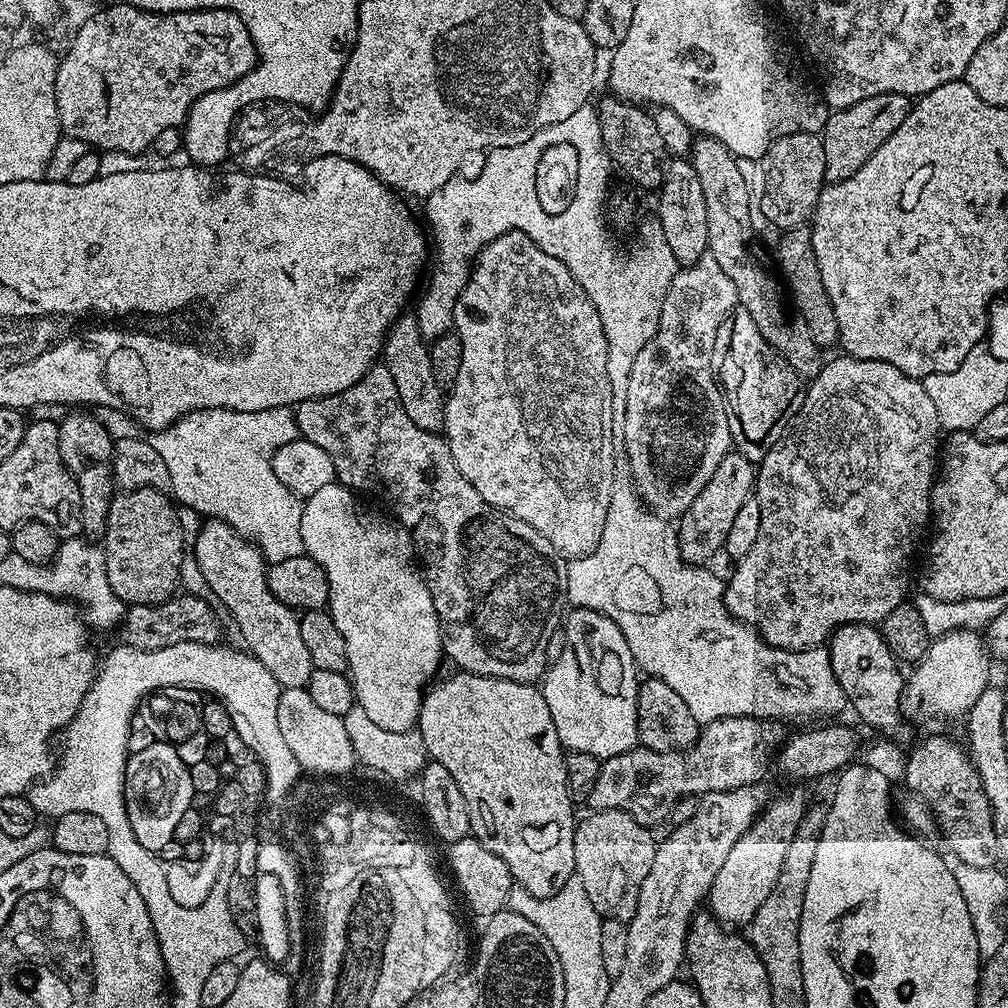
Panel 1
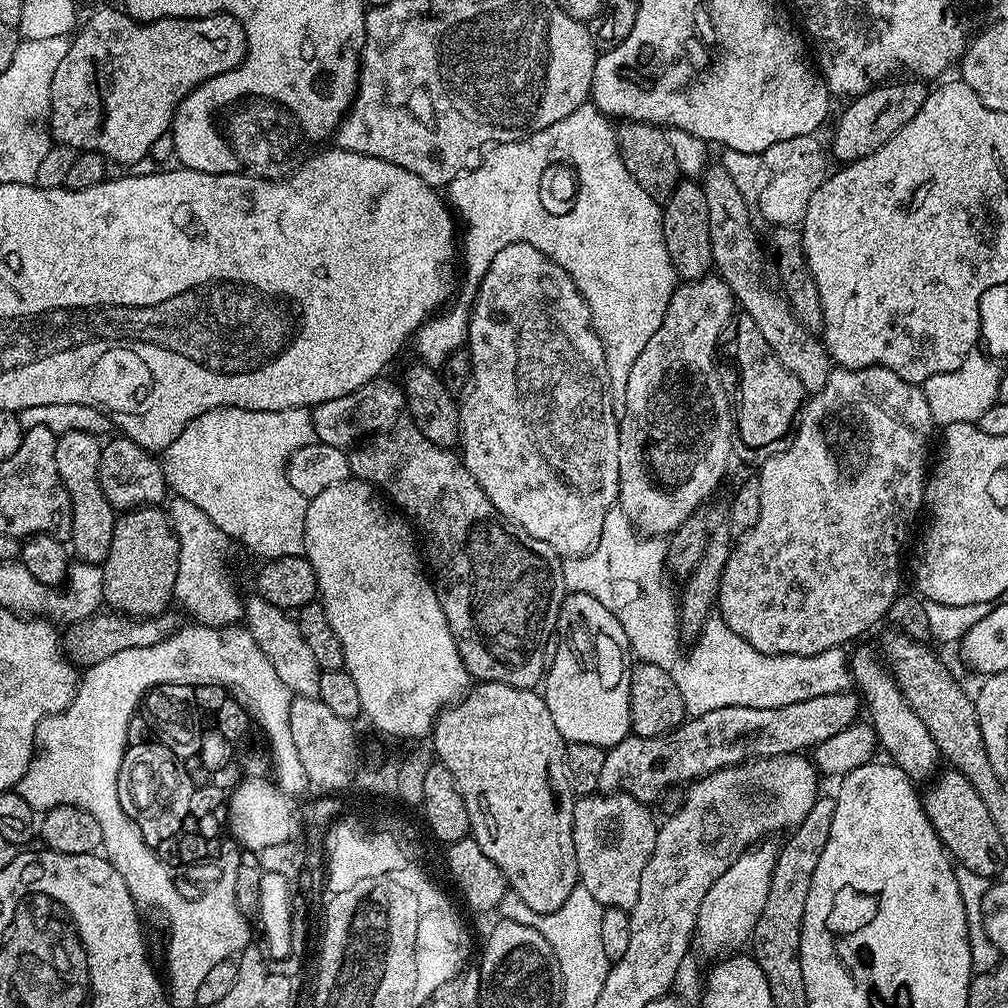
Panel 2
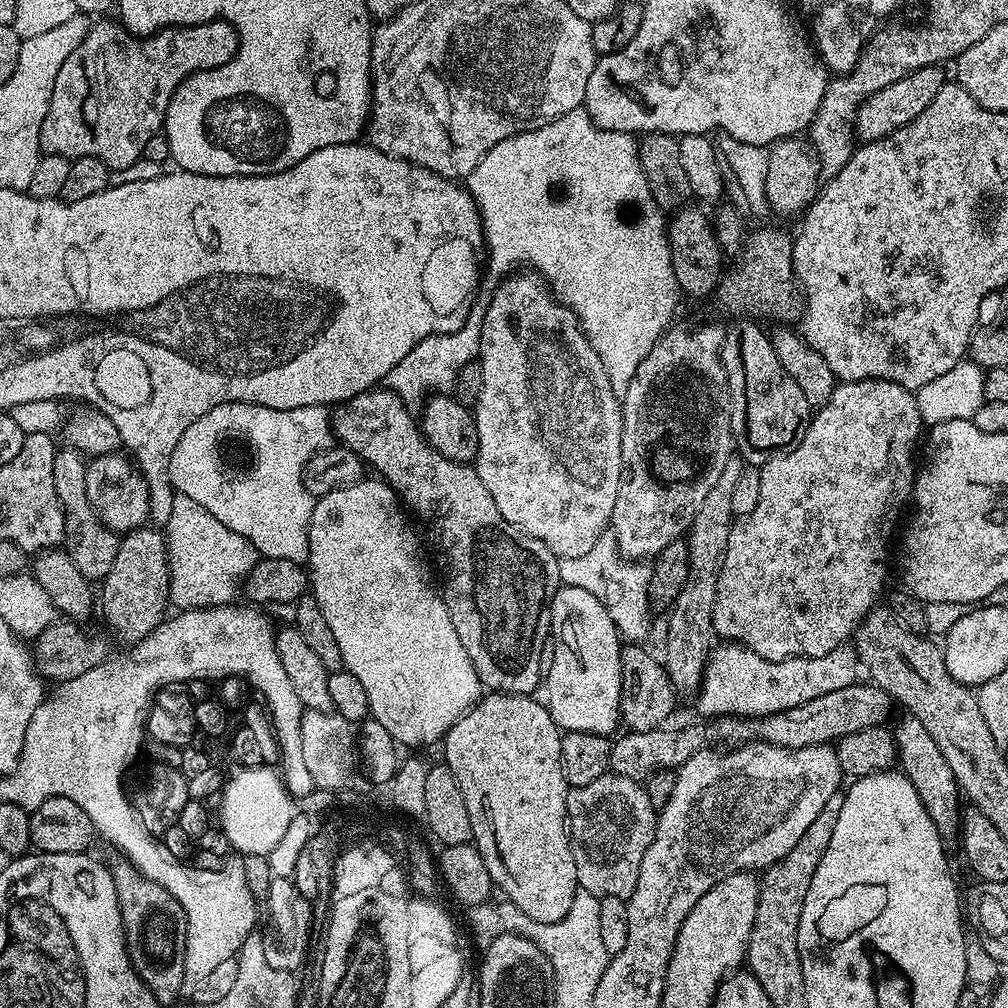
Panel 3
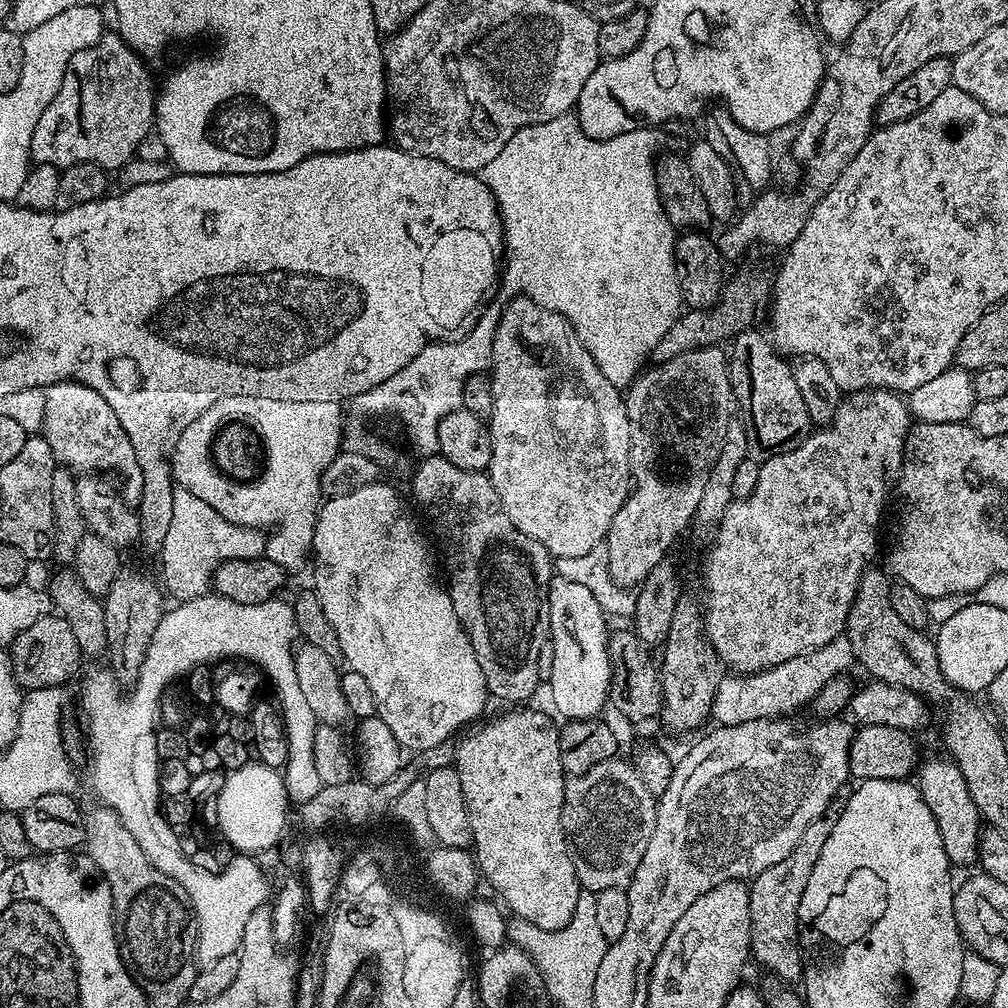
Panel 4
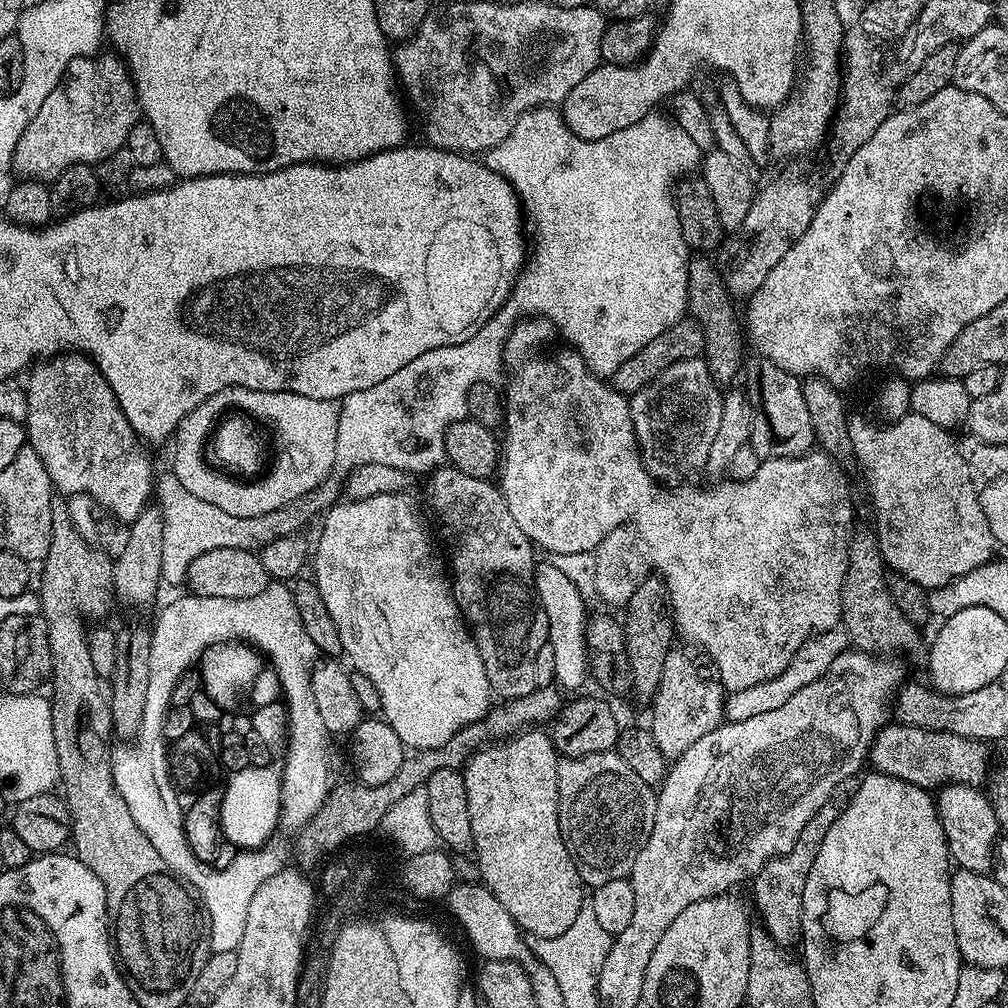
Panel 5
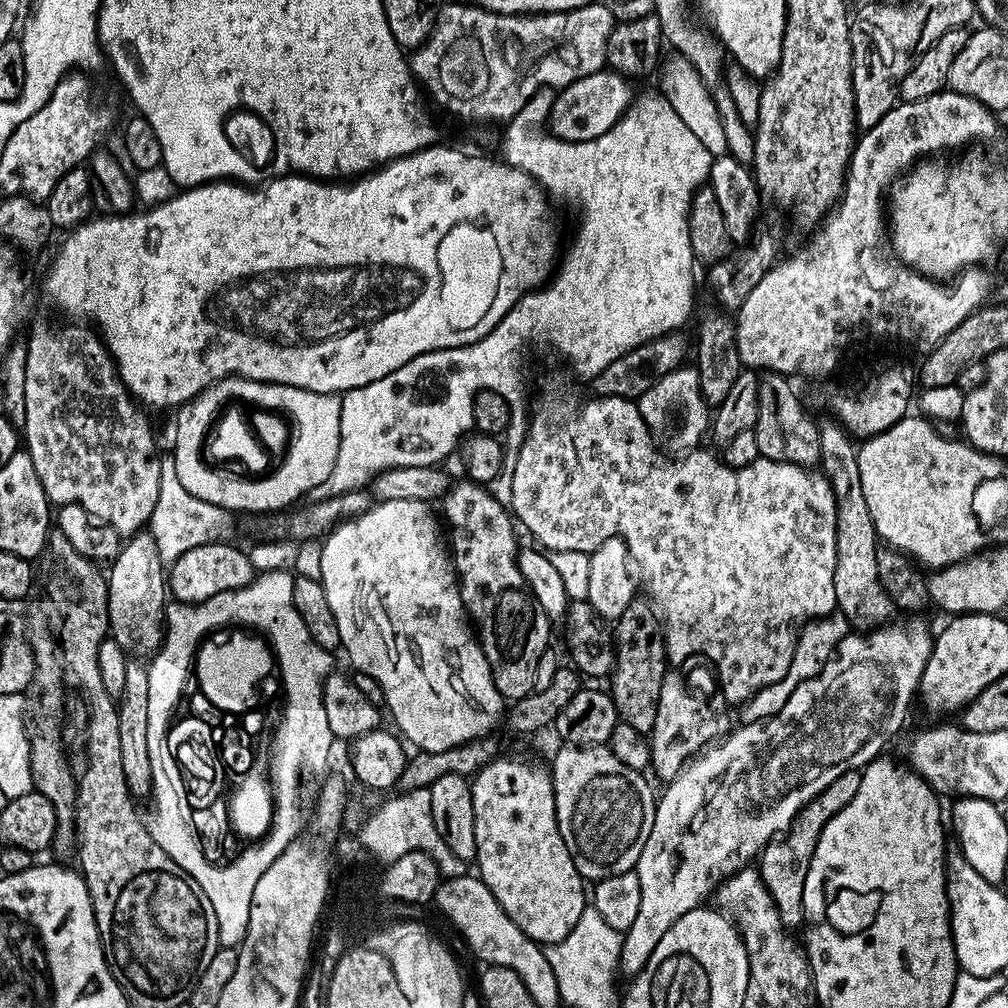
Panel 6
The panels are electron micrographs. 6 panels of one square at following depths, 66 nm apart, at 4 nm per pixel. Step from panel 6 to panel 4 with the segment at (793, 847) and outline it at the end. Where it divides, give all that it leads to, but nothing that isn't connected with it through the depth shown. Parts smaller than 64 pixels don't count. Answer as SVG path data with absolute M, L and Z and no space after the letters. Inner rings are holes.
M851 783L838 786L836 797L826 806L826 810L798 838L794 850L782 858L770 870L762 870L762 874L753 876L748 884L750 894L750 934L752 947L750 949L754 960L757 960L766 971L781 982L799 981L802 976L802 961L800 959L800 919L798 910L802 906L802 894L806 894L806 882L810 882L810 873L814 870L814 862L822 855L822 846L826 846L826 838L830 838L830 830L840 817L844 803L852 796Z

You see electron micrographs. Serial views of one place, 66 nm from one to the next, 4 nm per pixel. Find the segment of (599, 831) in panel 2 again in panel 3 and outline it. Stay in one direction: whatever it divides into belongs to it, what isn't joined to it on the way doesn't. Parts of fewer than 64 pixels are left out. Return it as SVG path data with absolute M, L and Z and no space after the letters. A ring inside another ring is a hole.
M611 770L603 772L598 778L594 778L594 782L589 782L586 786L568 789L566 814L568 841L572 843L574 866L578 870L577 885L583 891L601 898L613 896L619 900L627 900L638 882L640 863L642 858L646 858L646 850L650 850L650 842L656 833L658 812L650 804L645 785L619 776L617 772Z

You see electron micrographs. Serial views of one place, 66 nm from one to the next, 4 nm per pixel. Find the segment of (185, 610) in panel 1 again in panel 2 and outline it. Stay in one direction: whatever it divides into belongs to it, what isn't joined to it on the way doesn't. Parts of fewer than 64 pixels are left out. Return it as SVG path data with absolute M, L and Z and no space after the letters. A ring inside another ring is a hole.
M169 610L163 612L161 616L146 616L141 620L129 618L123 614L107 614L108 616L97 614L89 620L80 621L79 624L67 625L62 636L64 655L73 664L87 670L98 662L103 662L105 658L111 658L114 654L118 654L121 650L158 646L158 642L170 638L182 626L182 620L179 620L174 612Z

